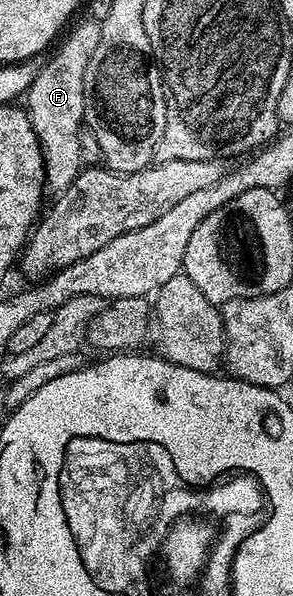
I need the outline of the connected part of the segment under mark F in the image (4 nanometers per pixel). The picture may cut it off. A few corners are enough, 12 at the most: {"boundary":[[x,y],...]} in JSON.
{"boundary":[[98,21],[70,27],[25,93],[48,191],[81,169]]}

